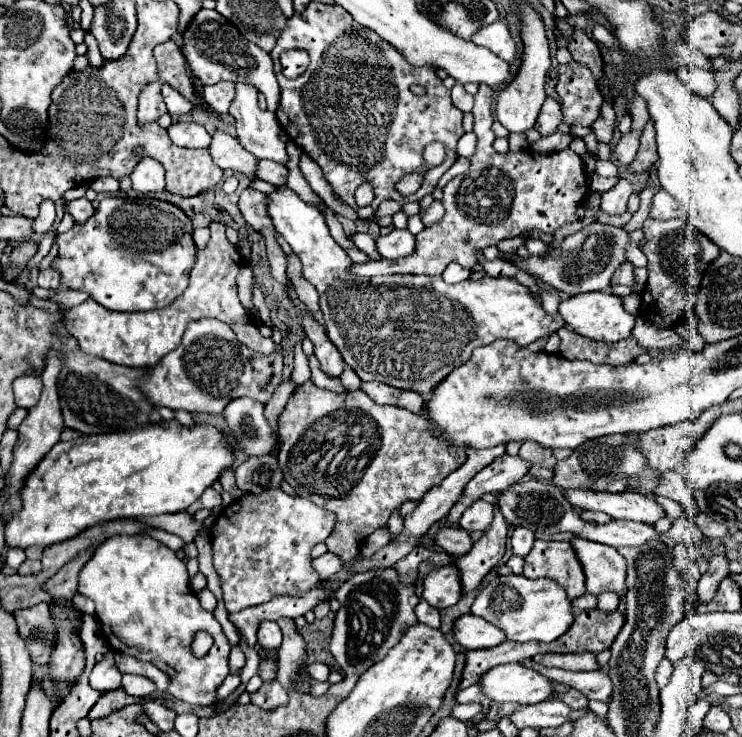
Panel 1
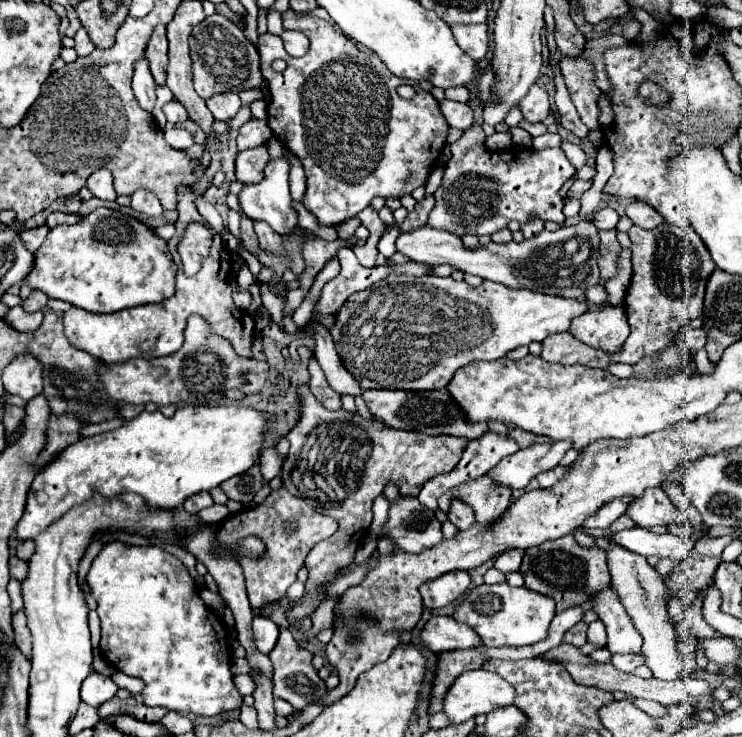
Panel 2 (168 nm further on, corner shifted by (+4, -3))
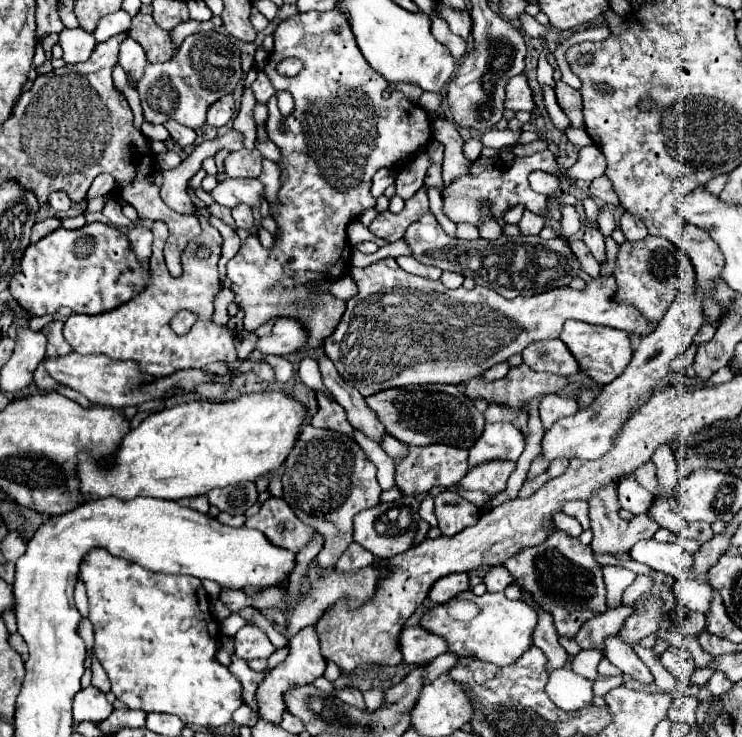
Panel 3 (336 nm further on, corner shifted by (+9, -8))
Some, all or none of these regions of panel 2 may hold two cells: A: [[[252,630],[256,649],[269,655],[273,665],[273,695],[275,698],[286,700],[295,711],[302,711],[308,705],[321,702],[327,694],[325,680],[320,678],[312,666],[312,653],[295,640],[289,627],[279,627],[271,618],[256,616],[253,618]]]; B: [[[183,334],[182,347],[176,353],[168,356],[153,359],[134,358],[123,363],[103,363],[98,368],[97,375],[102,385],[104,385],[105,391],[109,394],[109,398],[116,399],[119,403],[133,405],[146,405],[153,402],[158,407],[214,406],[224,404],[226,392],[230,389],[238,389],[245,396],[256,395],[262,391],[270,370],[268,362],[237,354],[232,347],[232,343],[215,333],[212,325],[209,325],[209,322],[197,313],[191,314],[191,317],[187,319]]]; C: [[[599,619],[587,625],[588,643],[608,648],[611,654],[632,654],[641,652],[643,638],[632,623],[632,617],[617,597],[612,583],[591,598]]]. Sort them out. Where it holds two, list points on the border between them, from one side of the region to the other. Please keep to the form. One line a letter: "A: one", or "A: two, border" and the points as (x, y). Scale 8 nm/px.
A: two, border (279, 627), (277, 639), (269, 654)
B: one
C: two, border (598, 620), (604, 625), (606, 633), (605, 646)

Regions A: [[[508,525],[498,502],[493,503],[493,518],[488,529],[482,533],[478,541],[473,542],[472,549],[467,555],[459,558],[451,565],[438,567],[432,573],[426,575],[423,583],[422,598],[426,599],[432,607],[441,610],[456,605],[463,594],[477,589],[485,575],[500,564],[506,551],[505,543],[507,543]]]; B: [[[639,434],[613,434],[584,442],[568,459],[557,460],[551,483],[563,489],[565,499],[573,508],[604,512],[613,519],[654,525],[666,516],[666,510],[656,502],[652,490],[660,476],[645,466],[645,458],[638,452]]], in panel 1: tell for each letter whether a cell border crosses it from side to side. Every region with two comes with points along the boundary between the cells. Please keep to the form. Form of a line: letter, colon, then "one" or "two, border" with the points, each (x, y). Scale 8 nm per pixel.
A: two, border (454, 562), (459, 570), (459, 579), (463, 593)
B: two, border (563, 490), (570, 488), (610, 492), (632, 490), (651, 494)

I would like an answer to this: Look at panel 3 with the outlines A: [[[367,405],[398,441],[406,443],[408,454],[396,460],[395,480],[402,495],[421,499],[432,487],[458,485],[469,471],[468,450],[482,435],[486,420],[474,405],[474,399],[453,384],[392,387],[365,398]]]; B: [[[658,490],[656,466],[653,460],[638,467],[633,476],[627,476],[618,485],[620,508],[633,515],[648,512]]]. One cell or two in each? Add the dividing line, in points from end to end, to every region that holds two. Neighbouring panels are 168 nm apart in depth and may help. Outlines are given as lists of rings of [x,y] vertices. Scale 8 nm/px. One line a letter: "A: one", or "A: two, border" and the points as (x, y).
A: two, border (408, 446), (443, 443), (468, 449)
B: two, border (633, 476), (637, 482), (653, 494)

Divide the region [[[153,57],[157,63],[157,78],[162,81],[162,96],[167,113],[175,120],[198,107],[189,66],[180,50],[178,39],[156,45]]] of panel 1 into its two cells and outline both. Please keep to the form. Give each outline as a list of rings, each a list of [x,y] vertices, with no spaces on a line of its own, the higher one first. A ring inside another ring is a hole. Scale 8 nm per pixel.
[[[178,39],[156,45],[153,49],[153,57],[157,63],[157,78],[162,81],[162,84],[176,89],[188,101],[191,101],[193,106],[198,107],[199,101],[193,90],[189,66],[183,50],[180,50]]]
[[[163,84],[161,92],[167,113],[175,120],[180,119],[181,115],[186,115],[195,109],[191,101],[188,101],[186,97],[183,97],[181,93],[178,93],[176,89],[172,89],[169,85]]]

